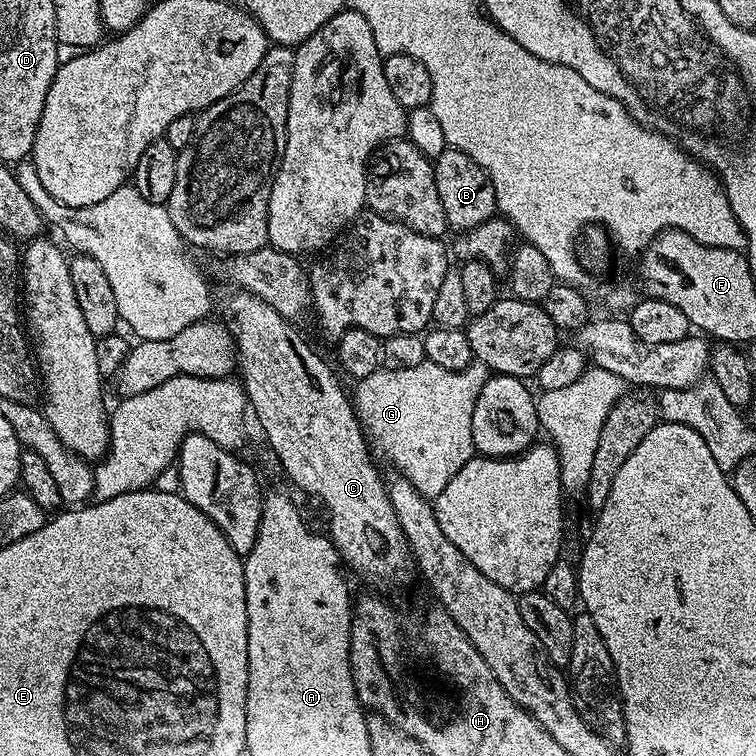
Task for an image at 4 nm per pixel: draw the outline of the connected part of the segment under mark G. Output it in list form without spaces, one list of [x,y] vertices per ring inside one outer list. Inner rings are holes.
[[[424,359],[418,366],[410,366],[410,370],[381,371],[362,378],[355,385],[354,407],[367,439],[393,464],[395,471],[405,476],[418,490],[418,494],[435,498],[446,490],[446,482],[466,466],[474,455],[472,447],[472,415],[478,394],[488,380],[490,369],[482,361],[473,359],[472,363],[460,372],[444,370],[434,362]]]

